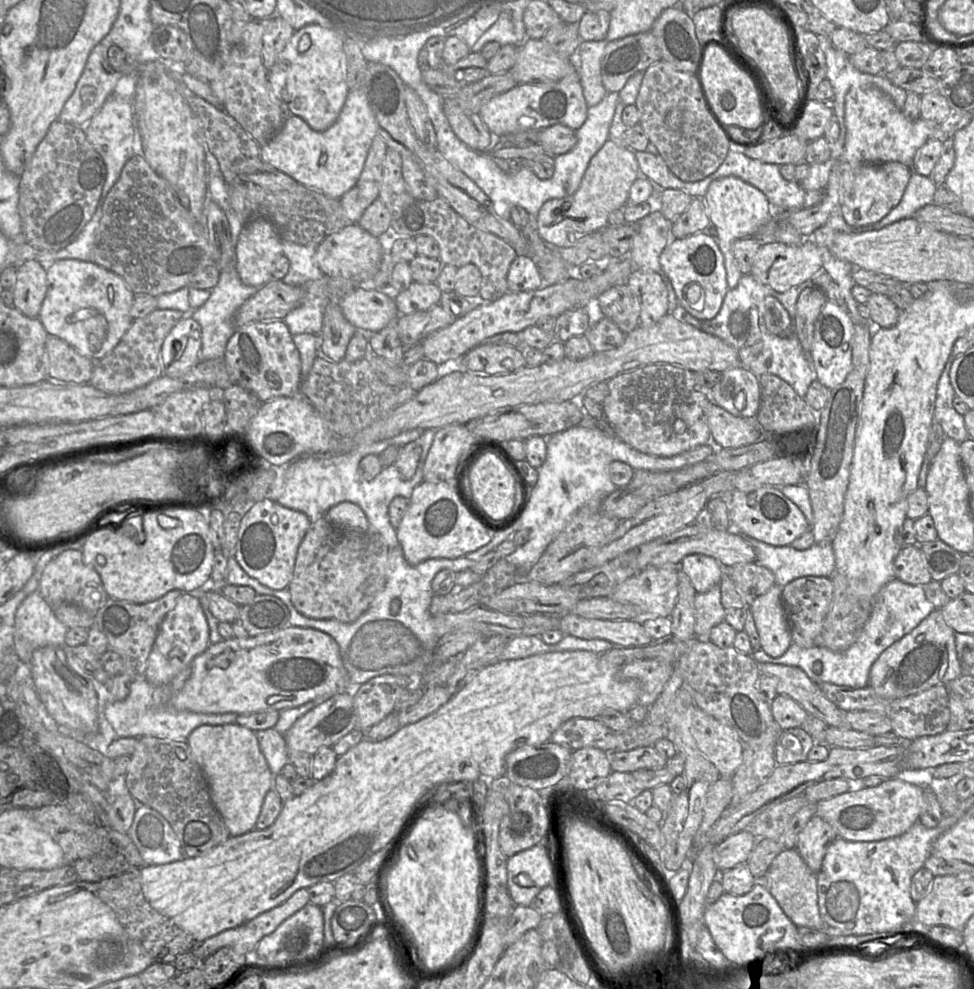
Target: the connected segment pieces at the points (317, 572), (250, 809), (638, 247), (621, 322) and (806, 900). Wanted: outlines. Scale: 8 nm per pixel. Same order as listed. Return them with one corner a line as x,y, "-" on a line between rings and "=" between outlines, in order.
325,517
319,518
310,524
298,548
293,577
288,586
294,607
312,619
354,622
385,587
389,549
384,539
374,530
369,529
365,532
343,530
329,523
=
237,723
202,725
192,731
187,742
206,777
211,800
230,835
240,836
255,829
264,798
272,788
274,777
260,750
255,732
=
653,211
636,223
627,223
636,225
636,236
634,237
632,247
628,254
635,268
655,272
659,274
661,278
667,278
669,280
661,268
660,255
671,240
670,228
672,222
673,221
667,220
660,211
=
626,284
607,289
596,298
596,305
625,334
639,326
638,299
=
796,848
784,849
768,869
768,890
797,927
830,928
819,912
816,874
807,866

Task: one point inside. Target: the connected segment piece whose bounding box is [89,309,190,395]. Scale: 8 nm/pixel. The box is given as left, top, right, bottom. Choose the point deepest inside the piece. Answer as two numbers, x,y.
136,360

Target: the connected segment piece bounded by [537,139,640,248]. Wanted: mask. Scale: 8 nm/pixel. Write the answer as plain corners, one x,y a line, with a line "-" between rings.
608,139
590,160
578,190
565,198
550,199
541,206
537,216
537,231
547,245
567,247
580,235
601,231
608,226
609,214
623,209
631,185
640,176
634,152

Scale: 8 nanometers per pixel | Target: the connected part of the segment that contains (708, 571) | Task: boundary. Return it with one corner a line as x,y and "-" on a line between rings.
703,554
686,556
679,569
689,577
697,594
706,593
719,585
723,576
723,567
712,557

